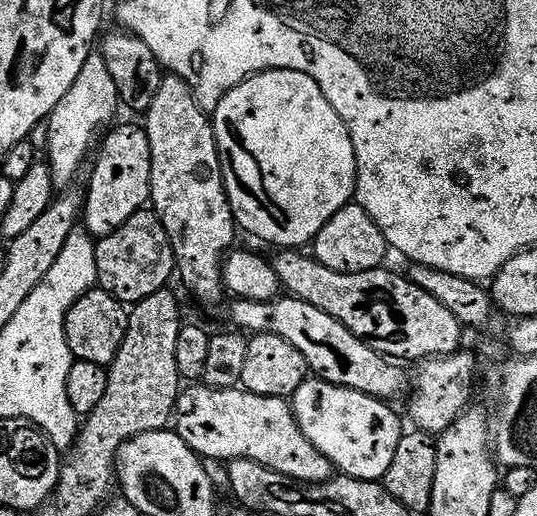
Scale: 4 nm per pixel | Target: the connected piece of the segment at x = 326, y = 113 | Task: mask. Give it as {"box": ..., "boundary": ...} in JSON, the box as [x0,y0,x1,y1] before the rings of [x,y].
{"box":[212,70,354,252],"boundary":[[[266,70],[260,74],[251,75],[245,82],[239,82],[238,85],[227,90],[217,106],[213,107],[212,114],[214,114],[212,131],[218,135],[218,142],[222,142],[222,152],[216,158],[216,162],[222,165],[220,179],[225,187],[237,225],[243,231],[246,229],[252,237],[259,238],[260,241],[267,242],[270,246],[282,246],[278,248],[286,252],[294,252],[302,248],[298,246],[309,247],[320,232],[320,228],[324,228],[324,224],[328,224],[328,220],[332,220],[332,216],[336,216],[336,212],[340,212],[340,208],[351,201],[354,189],[350,136],[346,133],[332,104],[328,104],[324,92],[320,92],[320,84],[316,84],[316,80],[312,80],[312,76],[308,76],[304,72]]]}

